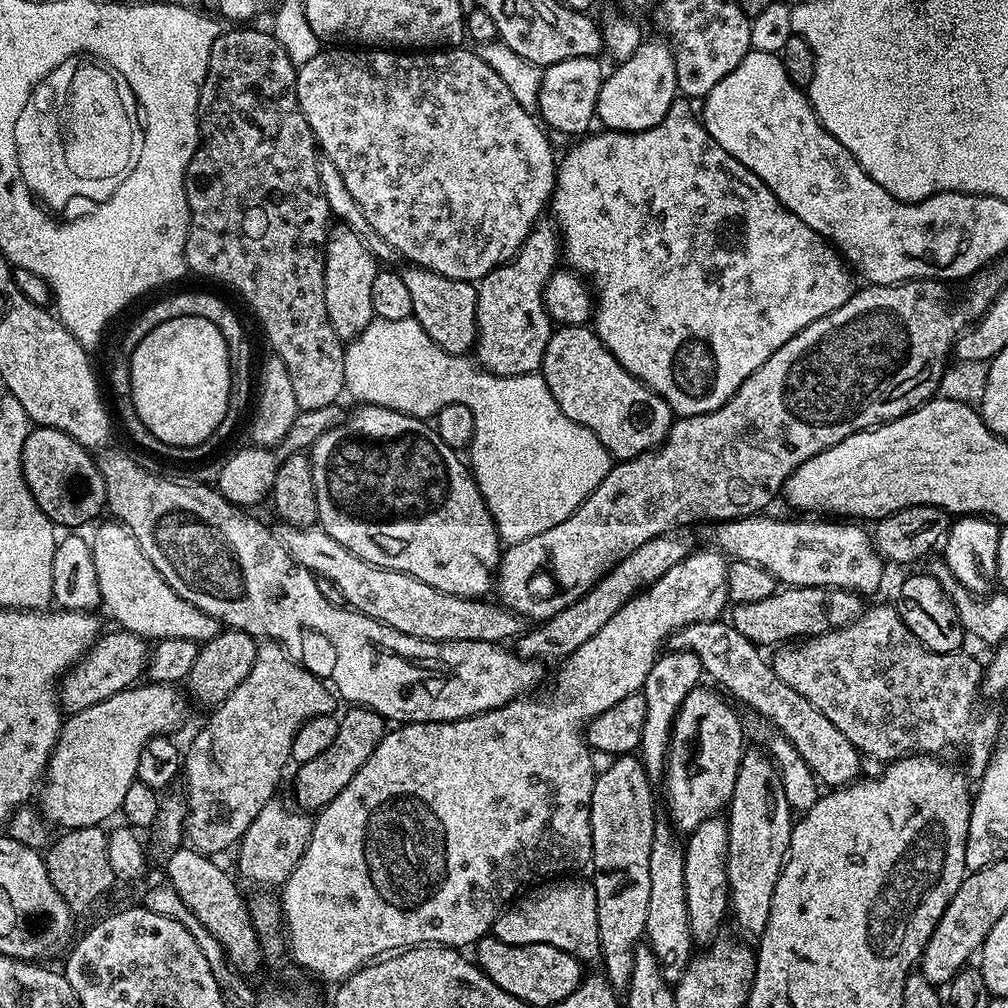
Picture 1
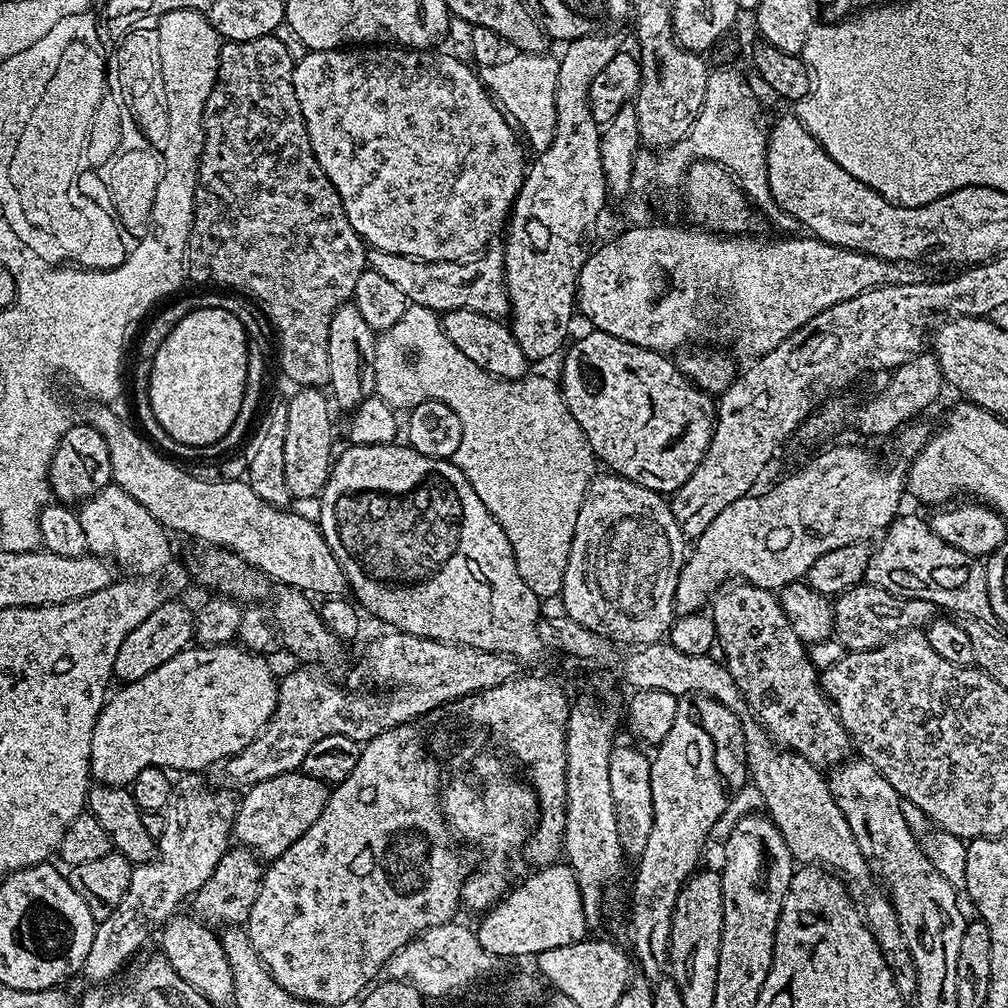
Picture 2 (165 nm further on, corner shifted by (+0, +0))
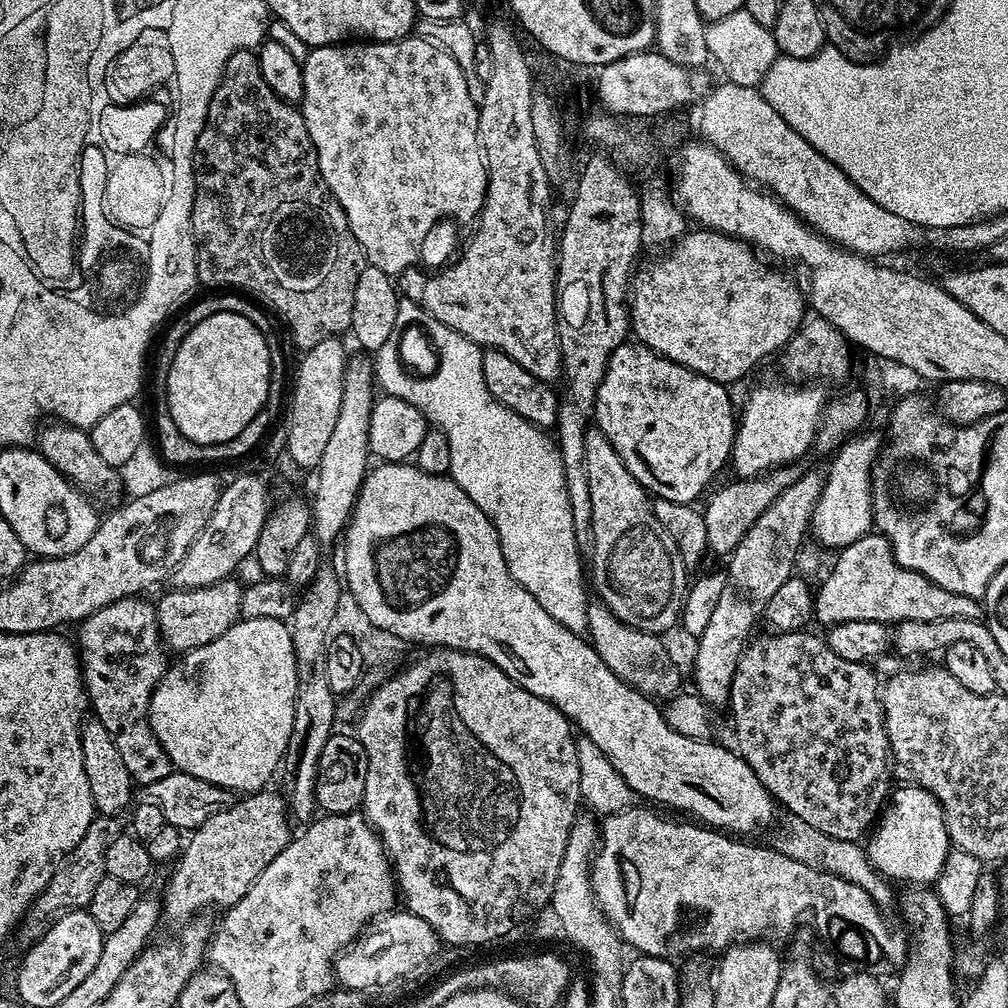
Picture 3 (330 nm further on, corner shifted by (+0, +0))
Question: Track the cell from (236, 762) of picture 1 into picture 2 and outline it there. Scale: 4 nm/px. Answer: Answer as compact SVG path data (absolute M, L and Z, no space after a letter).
M184 788L181 792L179 789L173 795L164 812L166 830L158 840L158 858L151 864L137 864L133 867L130 886L126 890L122 902L110 918L97 923L94 942L90 942L90 954L86 954L86 962L82 969L82 976L92 980L88 982L111 981L129 963L127 960L151 938L152 931L154 931L154 936L154 933L162 929L164 924L177 913L176 904L182 903L187 896L188 899L195 897L197 890L210 878L210 874L214 874L214 868L218 866L222 854L227 852L230 847L230 841L234 836L237 807L235 799L233 801L220 800L220 796L216 792L204 792L200 796L200 792L196 788Z

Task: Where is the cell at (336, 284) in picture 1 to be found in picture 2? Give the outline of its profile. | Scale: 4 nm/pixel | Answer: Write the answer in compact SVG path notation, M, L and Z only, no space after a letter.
M355 302L338 306L330 318L330 338L328 339L328 357L330 358L330 374L328 384L332 388L331 395L345 410L356 408L367 396L376 391L374 378L374 354L376 353L377 333L366 326L366 318L358 311Z

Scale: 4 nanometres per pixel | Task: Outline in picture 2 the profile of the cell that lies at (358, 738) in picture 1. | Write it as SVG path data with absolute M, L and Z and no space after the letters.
M300 770L278 774L275 778L266 778L251 785L236 810L235 839L255 850L261 857L282 855L289 846L298 842L298 838L302 838L302 834L306 834L306 830L310 830L310 826L314 826L314 822L318 822L328 801L329 791L325 781L315 780Z

